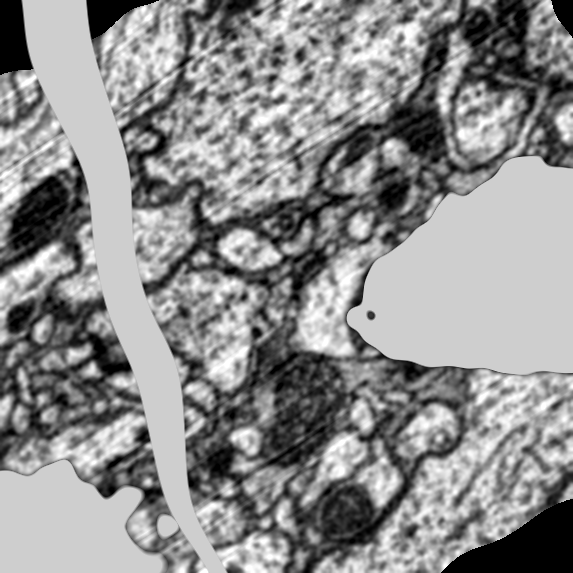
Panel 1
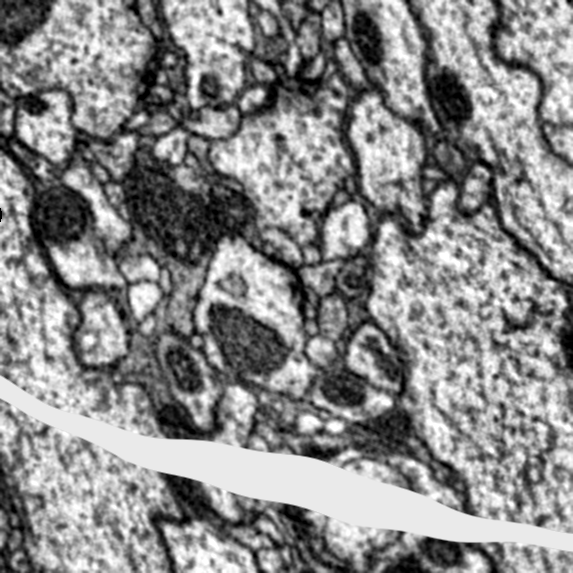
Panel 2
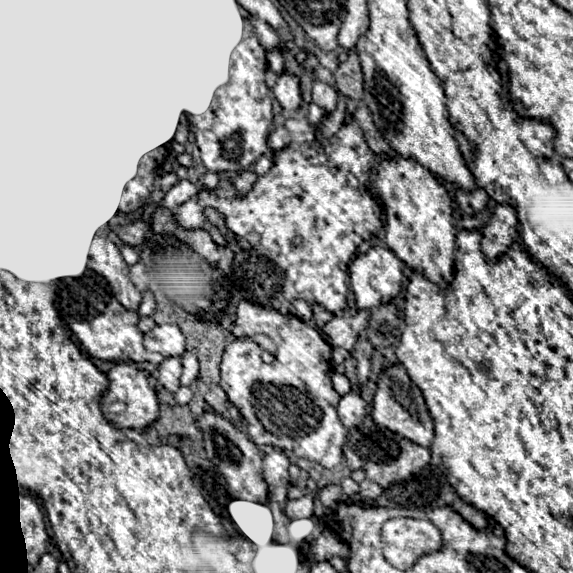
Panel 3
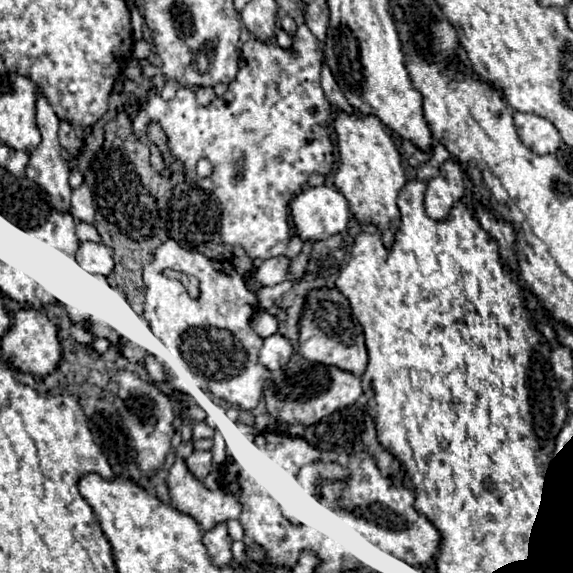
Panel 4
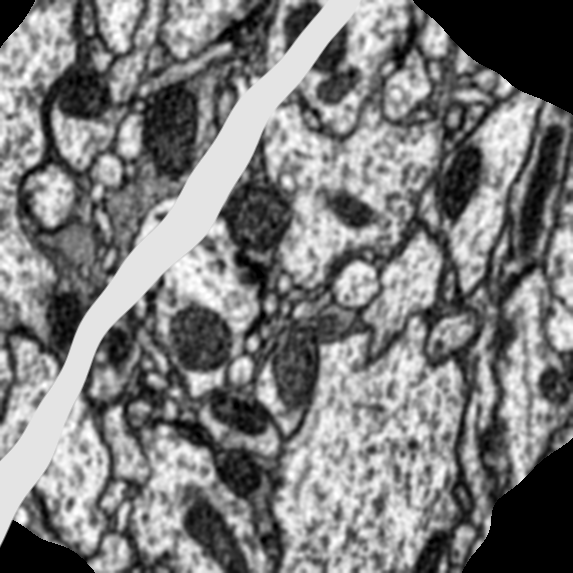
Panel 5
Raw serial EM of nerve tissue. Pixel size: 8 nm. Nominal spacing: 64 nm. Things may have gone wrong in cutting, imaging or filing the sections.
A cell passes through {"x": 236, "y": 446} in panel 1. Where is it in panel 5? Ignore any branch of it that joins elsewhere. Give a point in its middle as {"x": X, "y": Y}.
{"x": 364, "y": 194}

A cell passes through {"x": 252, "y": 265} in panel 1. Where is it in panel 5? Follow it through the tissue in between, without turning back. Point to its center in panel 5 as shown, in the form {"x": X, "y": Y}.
{"x": 355, "y": 283}

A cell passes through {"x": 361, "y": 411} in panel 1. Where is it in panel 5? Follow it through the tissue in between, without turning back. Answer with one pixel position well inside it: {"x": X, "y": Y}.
{"x": 106, "y": 168}

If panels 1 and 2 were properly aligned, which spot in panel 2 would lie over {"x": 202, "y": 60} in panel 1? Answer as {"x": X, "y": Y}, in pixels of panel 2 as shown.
{"x": 532, "y": 281}

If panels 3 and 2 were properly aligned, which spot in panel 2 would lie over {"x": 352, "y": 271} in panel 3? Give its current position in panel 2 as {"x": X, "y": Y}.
{"x": 324, "y": 217}

